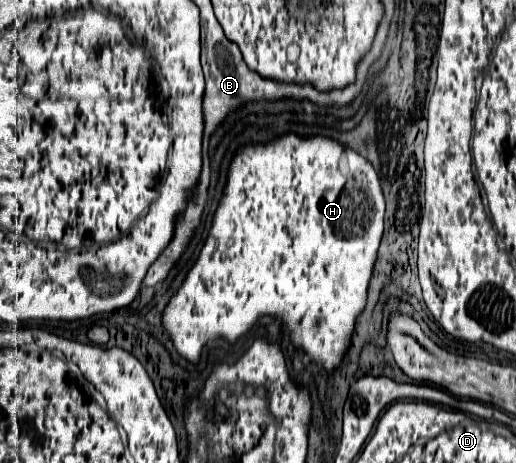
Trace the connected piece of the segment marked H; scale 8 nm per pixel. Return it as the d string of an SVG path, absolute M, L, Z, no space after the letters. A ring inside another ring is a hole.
M288 133L272 143L266 143L266 145L242 147L230 165L228 187L224 191L222 203L214 215L214 223L212 223L210 235L206 239L206 247L202 249L196 265L192 267L192 271L184 279L178 295L174 295L164 309L164 317L162 317L164 331L170 335L176 351L182 357L196 363L200 359L202 347L210 339L224 335L228 341L236 341L240 335L244 335L254 325L254 321L260 315L272 315L272 317L278 317L284 321L284 325L288 327L288 331L292 335L292 343L302 347L324 369L328 365L338 365L350 345L350 337L352 337L356 319L366 305L366 289L368 289L368 283L372 277L372 267L374 267L376 251L378 251L378 245L382 239L382 229L384 229L384 195L380 189L380 181L378 181L378 175L376 175L374 167L370 165L370 161L364 159L362 155L358 155L356 151L352 151L352 149L346 151L338 141L332 141L328 137L300 139L294 133Z

